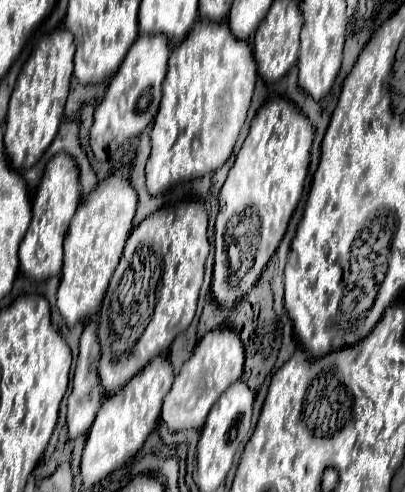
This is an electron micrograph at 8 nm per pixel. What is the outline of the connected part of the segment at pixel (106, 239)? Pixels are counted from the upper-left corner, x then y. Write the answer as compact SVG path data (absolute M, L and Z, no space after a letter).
M116 171L106 181L98 183L88 199L78 205L64 239L64 267L56 301L58 315L66 321L66 325L74 327L78 321L86 321L98 313L110 277L120 261L124 243L132 231L136 203L138 197L128 181L128 175Z

